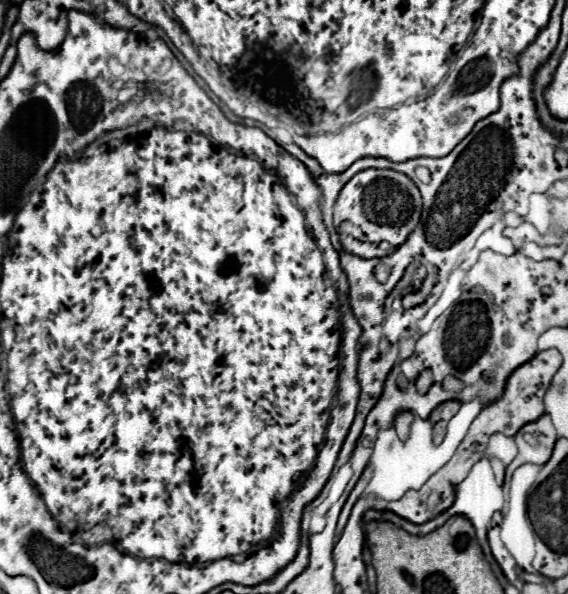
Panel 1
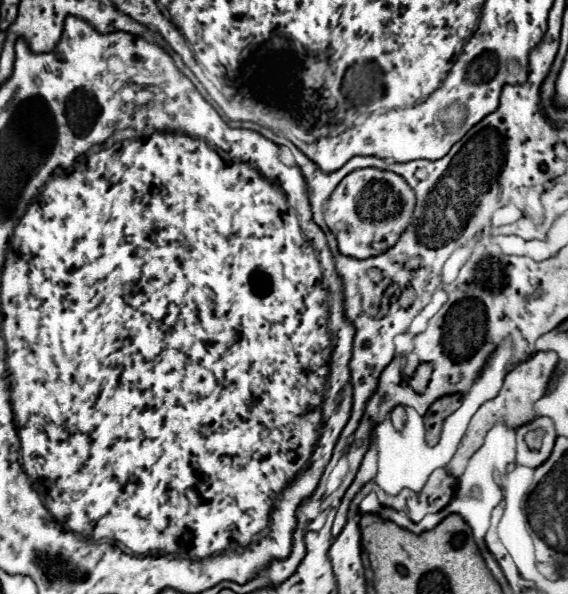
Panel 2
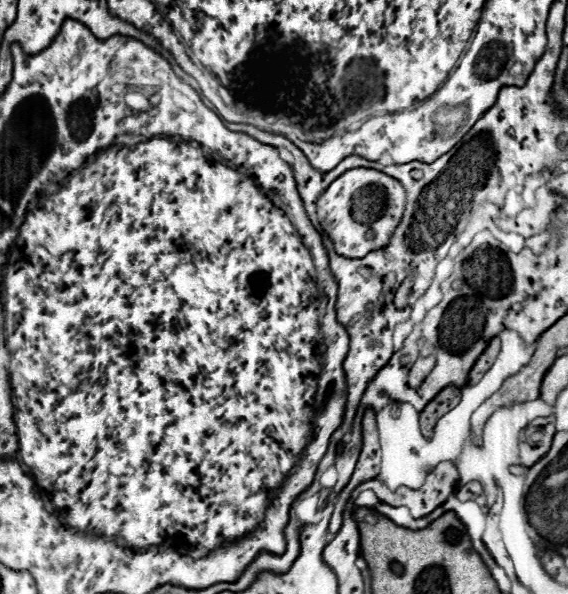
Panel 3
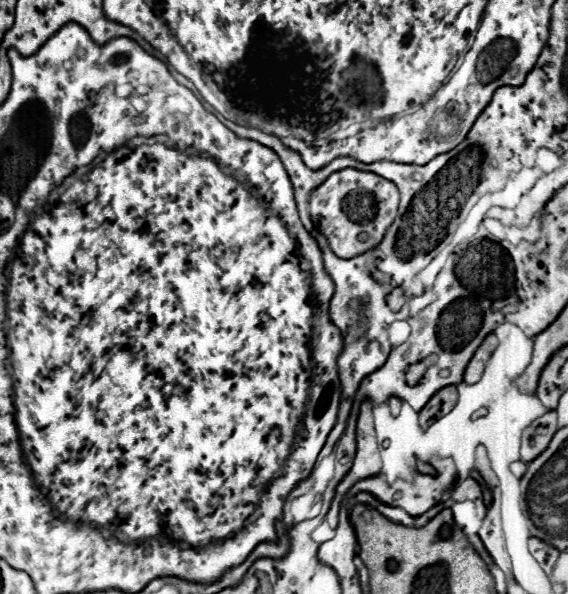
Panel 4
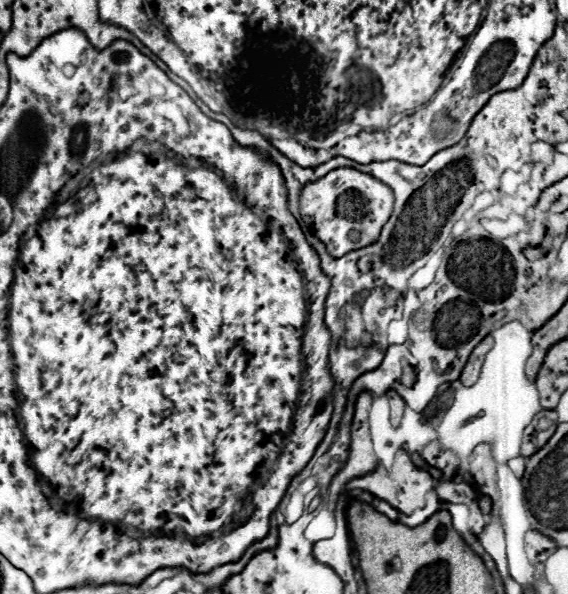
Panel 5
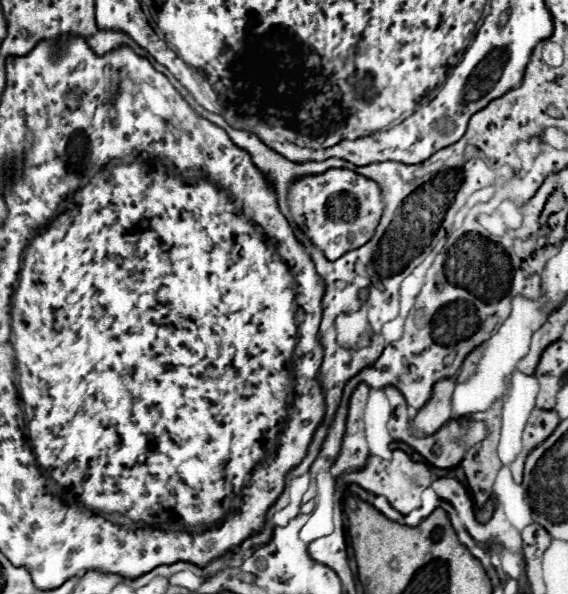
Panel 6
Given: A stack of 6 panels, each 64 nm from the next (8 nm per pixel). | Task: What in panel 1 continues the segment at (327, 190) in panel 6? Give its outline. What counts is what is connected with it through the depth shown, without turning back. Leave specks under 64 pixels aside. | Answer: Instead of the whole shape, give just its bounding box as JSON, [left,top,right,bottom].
[334,168,422,258]

